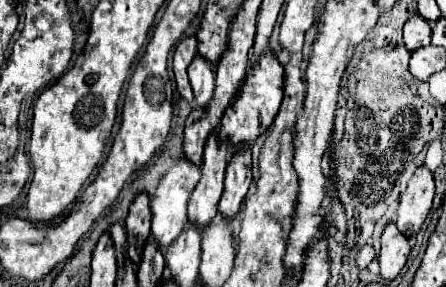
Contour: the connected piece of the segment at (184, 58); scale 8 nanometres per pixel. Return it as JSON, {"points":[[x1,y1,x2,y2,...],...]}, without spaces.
{"points":[[184,37,184,39,178,41,178,45,176,45,174,63,172,63,176,87,178,87,180,95,182,95,188,103,194,103,194,95,192,95,192,87,190,87,186,69,188,69,190,61,194,59,196,53,198,53,198,49,196,49,196,37]]}

